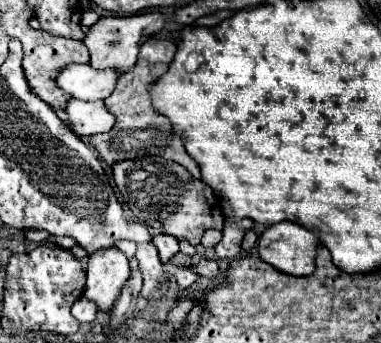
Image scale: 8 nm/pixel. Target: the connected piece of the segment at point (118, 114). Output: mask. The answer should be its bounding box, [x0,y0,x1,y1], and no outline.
[90,37,200,179]

